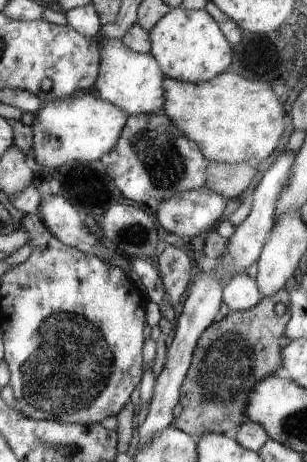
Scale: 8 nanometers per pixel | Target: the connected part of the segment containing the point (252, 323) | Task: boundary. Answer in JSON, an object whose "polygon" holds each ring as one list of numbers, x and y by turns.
{"polygon":[[279,289,271,297,262,298,259,304,252,309,229,312,226,317,219,322,214,322,199,337,193,351,191,366,189,371,187,371,183,385,181,385,179,403,183,411,175,419,175,423,171,427,187,432,195,439,200,438,205,433,227,435,231,439,236,437,239,427,249,421,249,417,247,417,245,412,245,407,249,403,249,394,255,389,257,382,275,375,275,371,279,371,279,367,283,365,283,351,279,351,281,349,279,347,279,337,283,335,283,329,285,329,287,321,290,321,291,309,287,308,282,316,277,315,275,313,275,306,279,302,288,307,290,299,287,289]]}

